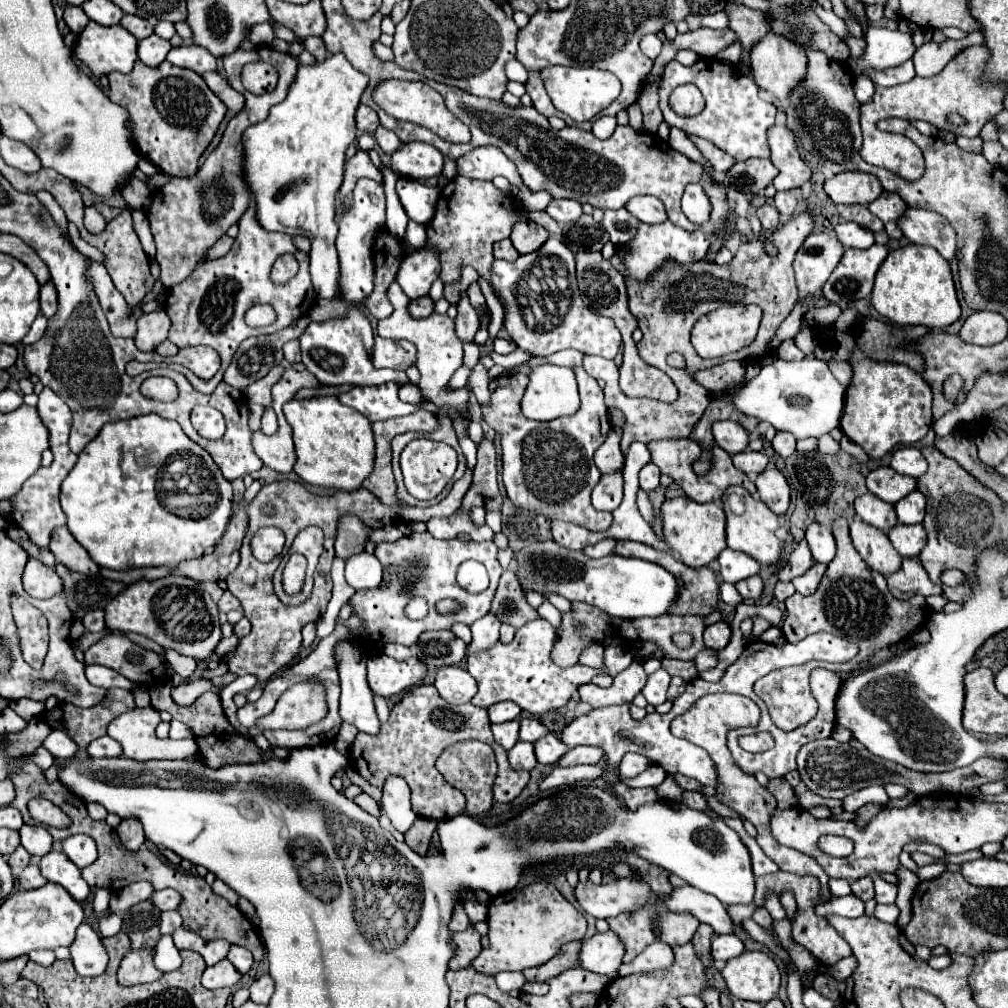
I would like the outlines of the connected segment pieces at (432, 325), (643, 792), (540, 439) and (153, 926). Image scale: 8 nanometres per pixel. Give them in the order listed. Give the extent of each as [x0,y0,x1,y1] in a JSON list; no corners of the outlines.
[[377,281,469,411],[613,783,657,809],[481,367,613,531],[117,901,161,985]]

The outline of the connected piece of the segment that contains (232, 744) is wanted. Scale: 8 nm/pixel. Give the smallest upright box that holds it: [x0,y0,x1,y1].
[149,673,263,767]

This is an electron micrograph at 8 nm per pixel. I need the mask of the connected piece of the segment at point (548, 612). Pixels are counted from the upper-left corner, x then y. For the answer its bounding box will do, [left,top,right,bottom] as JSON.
[537,597,561,629]

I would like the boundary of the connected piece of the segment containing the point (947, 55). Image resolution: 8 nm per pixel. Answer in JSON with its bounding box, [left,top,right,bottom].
[913,31,983,77]

